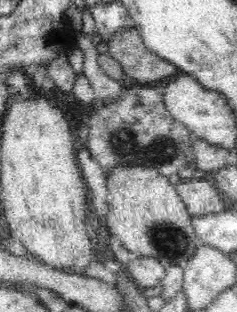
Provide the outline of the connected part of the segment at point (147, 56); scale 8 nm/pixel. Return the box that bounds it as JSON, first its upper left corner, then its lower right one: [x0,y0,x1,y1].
[107,27,179,85]

